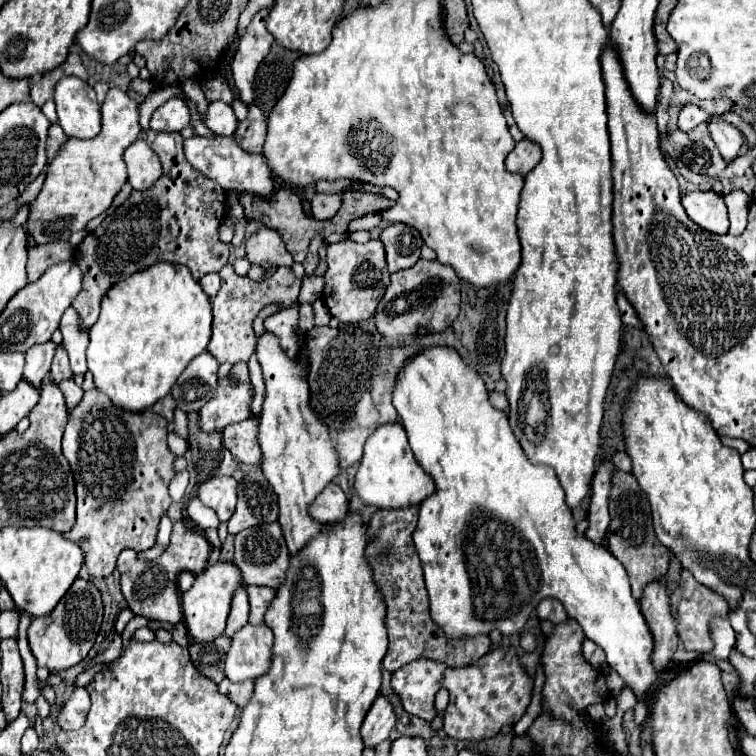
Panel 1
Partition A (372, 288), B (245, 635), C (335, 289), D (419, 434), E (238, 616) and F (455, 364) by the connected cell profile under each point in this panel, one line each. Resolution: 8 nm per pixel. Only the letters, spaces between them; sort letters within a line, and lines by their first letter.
A C
B
D F
E

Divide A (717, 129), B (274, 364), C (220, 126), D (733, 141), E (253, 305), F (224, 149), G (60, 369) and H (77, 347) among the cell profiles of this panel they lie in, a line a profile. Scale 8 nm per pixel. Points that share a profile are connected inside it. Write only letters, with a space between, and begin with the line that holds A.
A D
B
C
E
F
G
H

